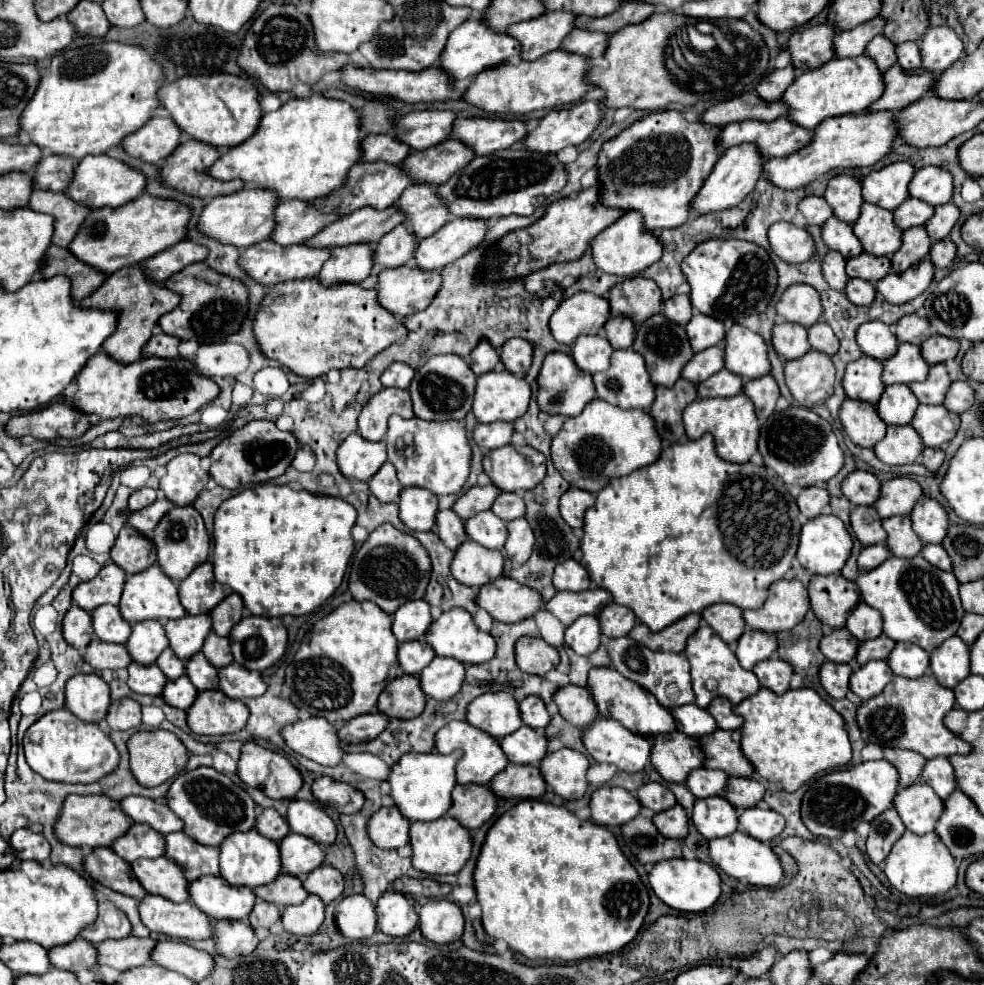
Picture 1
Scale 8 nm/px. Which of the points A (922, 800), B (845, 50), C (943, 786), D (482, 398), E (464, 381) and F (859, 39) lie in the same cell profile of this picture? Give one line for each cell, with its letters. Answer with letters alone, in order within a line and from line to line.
A
B F
C
D
E

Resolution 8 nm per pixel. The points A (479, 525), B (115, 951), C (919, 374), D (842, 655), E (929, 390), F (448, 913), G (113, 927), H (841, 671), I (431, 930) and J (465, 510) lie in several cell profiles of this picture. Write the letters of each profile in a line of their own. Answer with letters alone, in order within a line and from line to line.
A
B
C
D
E
F I
G
H
J

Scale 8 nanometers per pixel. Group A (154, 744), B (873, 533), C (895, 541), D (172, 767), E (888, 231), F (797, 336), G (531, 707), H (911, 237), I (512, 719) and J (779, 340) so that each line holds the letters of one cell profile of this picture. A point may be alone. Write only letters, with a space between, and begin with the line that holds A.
A D
B
C
E
F J
G
H
I

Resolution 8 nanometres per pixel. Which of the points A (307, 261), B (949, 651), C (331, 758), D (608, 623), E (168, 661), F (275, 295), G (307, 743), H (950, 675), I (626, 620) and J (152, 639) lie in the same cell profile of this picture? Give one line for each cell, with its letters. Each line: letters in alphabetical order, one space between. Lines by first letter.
A
B H
C G
D I
E
F
J

